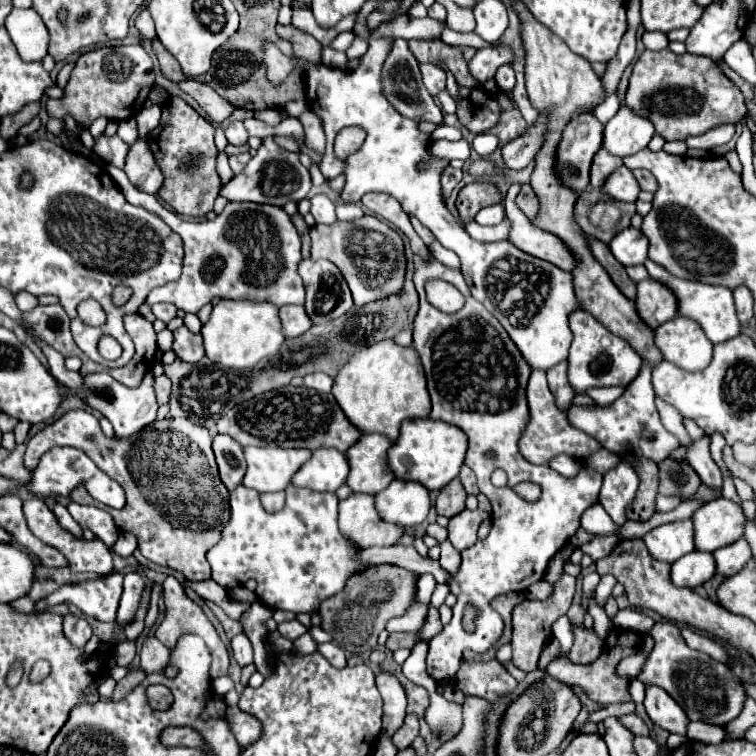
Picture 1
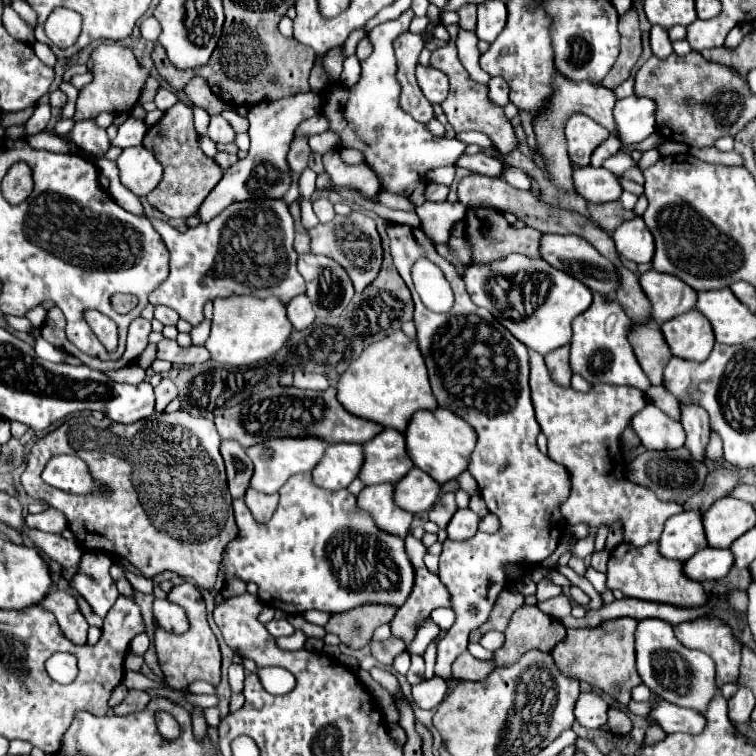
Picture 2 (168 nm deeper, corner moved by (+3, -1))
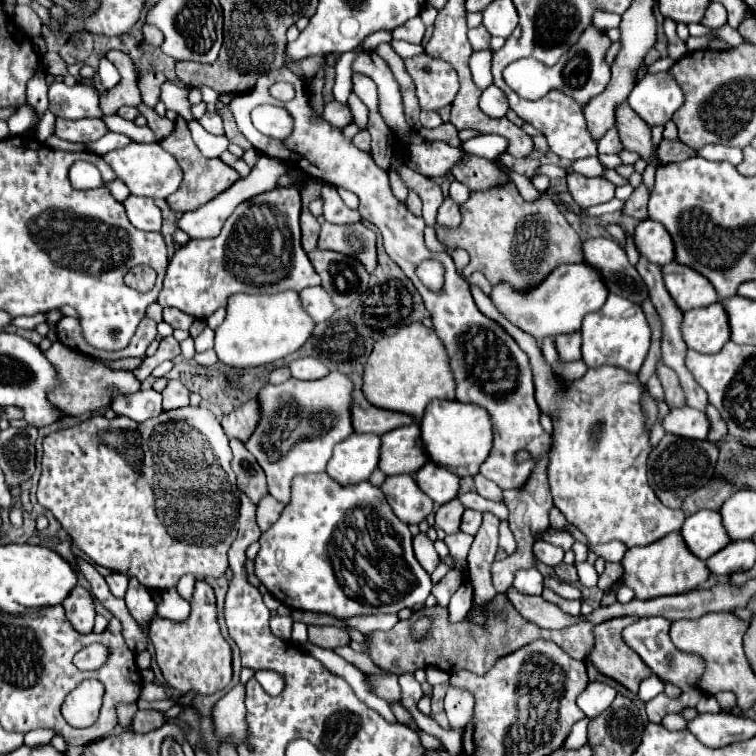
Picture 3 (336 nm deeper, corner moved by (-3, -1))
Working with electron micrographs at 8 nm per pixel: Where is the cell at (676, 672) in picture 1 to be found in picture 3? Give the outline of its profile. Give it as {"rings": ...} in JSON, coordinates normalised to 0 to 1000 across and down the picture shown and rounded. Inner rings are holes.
{"rings":[[[845,816],[837,827],[824,832],[824,848],[829,856],[835,856],[858,882],[861,888],[874,896],[877,901],[888,901],[890,906],[896,906],[901,914],[911,914],[919,911],[922,898],[930,888],[927,882],[927,872],[922,872],[919,866],[906,866],[898,864],[888,845],[885,845],[885,827],[888,821],[877,819],[877,816]]]}

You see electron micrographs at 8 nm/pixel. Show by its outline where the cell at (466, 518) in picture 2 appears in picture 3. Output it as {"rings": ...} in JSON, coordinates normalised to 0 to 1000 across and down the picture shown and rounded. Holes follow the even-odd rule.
{"rings":[[[615,673],[612,692],[610,692],[610,702],[618,705],[618,708],[628,708],[631,700],[636,697],[636,684],[639,684],[639,679],[626,676],[626,673]]]}

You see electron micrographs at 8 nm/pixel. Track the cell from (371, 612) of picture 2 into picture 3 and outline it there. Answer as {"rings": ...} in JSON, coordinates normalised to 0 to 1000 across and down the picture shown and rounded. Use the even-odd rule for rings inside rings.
{"rings":[[[411,827],[406,832],[406,837],[409,837],[409,848],[419,856],[427,856],[427,858],[446,858],[446,856],[462,853],[459,835],[454,835],[448,829],[417,829],[417,827]]]}

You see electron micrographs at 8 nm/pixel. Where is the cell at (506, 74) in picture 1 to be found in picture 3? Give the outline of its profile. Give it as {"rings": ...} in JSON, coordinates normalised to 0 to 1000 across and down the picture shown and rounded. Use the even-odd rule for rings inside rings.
{"rings":[[[649,112],[639,120],[634,142],[647,155],[668,155],[668,149],[673,147],[673,134],[668,131],[668,123],[657,112]]]}

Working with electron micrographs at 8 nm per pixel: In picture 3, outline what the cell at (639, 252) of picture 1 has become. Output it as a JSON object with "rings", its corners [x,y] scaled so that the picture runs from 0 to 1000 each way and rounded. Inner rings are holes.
{"rings":[[[853,290],[840,303],[840,324],[848,337],[869,351],[880,351],[893,345],[893,324],[880,300],[869,292]]]}

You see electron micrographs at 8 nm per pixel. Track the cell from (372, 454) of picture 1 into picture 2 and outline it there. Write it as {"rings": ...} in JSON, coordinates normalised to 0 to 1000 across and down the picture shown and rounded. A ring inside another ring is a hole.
{"rings":[[[507,567],[501,575],[480,586],[480,618],[475,634],[483,642],[525,639],[544,618],[536,599],[536,575],[522,567]]]}

